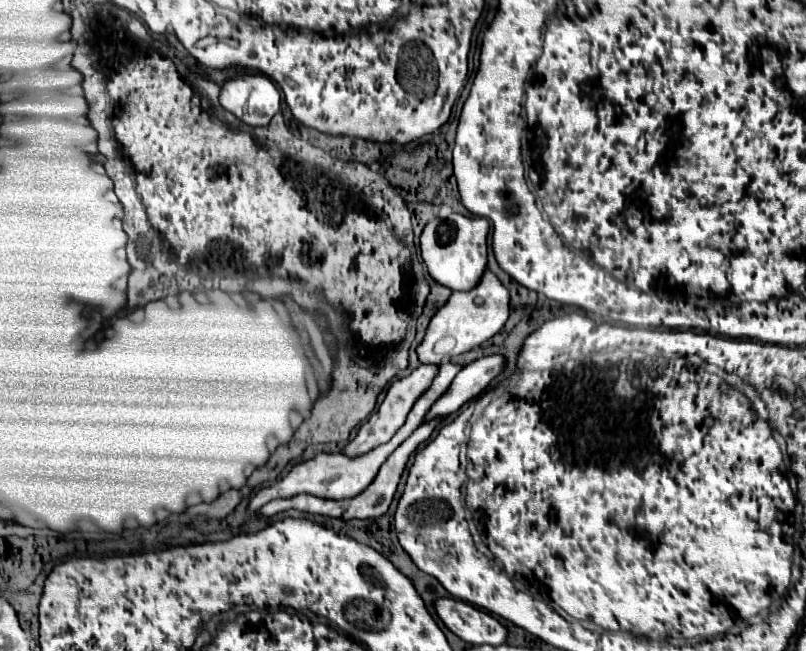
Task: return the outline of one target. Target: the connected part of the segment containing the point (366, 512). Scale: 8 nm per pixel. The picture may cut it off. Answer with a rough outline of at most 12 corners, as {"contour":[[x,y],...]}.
{"contour":[[443,422],[421,424],[355,498],[311,494],[273,500],[271,516],[299,510],[333,518],[379,518],[389,510],[409,456]]}

